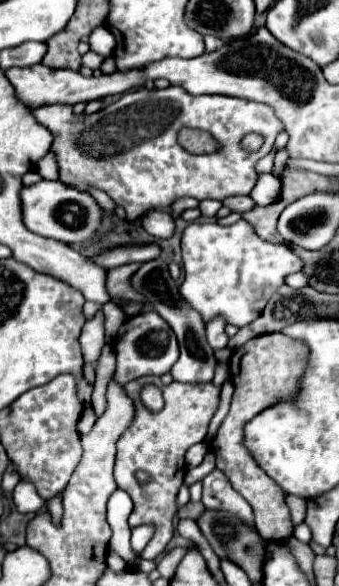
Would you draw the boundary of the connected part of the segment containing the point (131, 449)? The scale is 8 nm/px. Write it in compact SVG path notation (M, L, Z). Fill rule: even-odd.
M142 376L124 386L124 392L134 402L134 418L130 426L120 436L116 448L116 464L114 464L114 478L118 488L130 494L134 502L134 510L128 518L128 524L132 528L152 524L155 533L152 540L146 544L142 559L154 560L165 551L167 544L174 535L172 518L176 514L176 494L182 486L184 478L184 452L194 446L196 442L202 442L206 438L206 432L210 418L214 416L220 400L220 388L214 384L162 384L158 376ZM144 384L156 384L164 394L164 408L158 414L148 412L140 402L140 388ZM144 470L150 480L146 484L136 480L136 472Z

